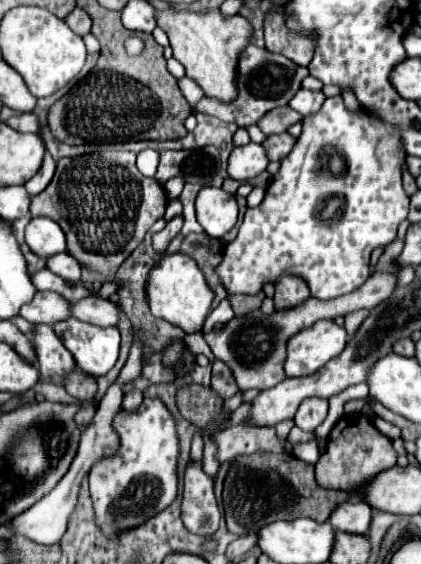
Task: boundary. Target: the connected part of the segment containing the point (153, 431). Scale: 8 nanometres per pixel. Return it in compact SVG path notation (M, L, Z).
M145 398L137 412L127 414L122 409L113 421L113 427L121 436L121 448L115 458L97 462L89 472L89 490L95 504L95 516L105 534L113 534L115 530L125 530L137 524L143 524L147 518L155 516L163 508L167 508L175 496L177 496L177 434L175 434L175 422L169 410L159 400Z

